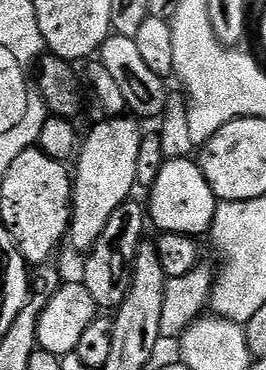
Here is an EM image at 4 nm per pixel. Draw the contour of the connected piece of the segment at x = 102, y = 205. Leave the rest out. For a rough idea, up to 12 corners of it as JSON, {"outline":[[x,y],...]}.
{"outline":[[101,119],[76,154],[68,244],[88,251],[138,188],[143,129]]}

